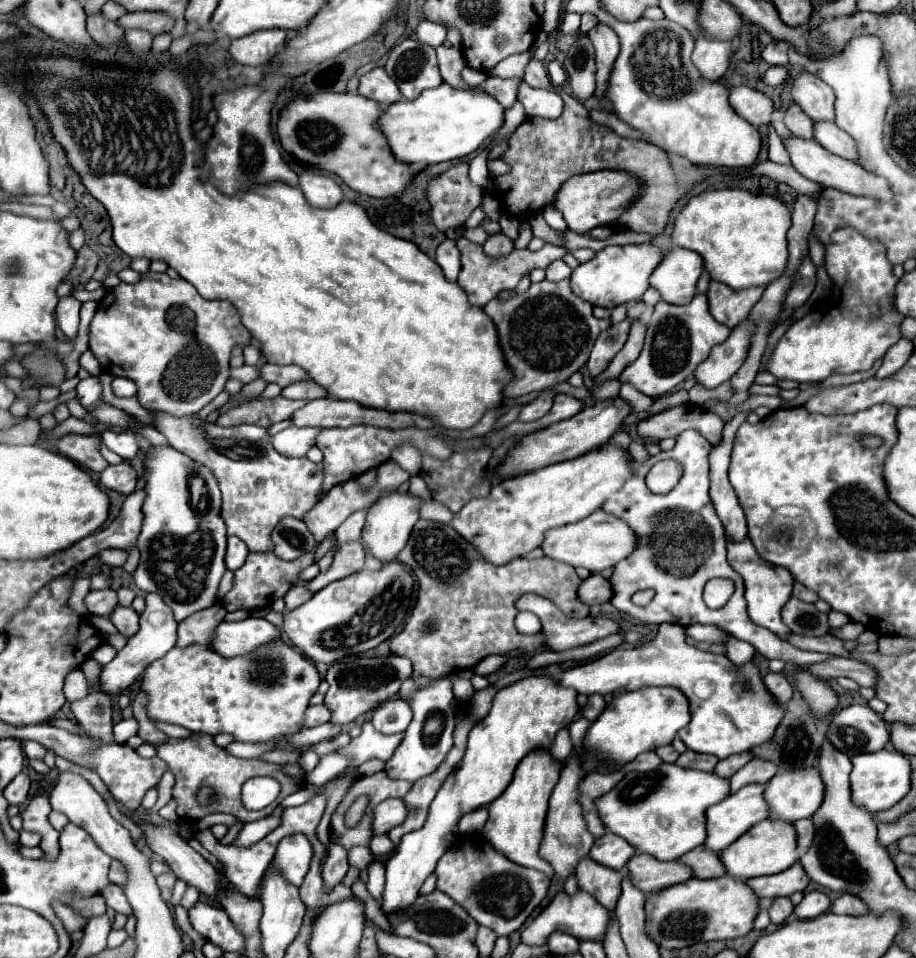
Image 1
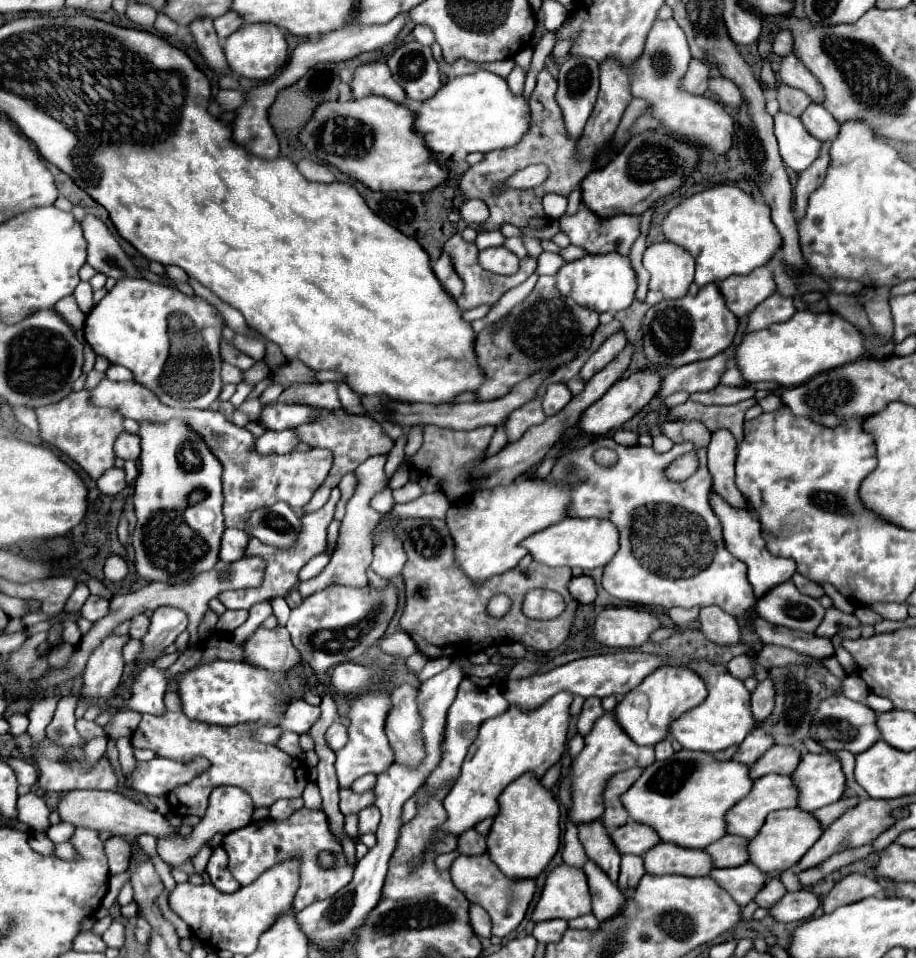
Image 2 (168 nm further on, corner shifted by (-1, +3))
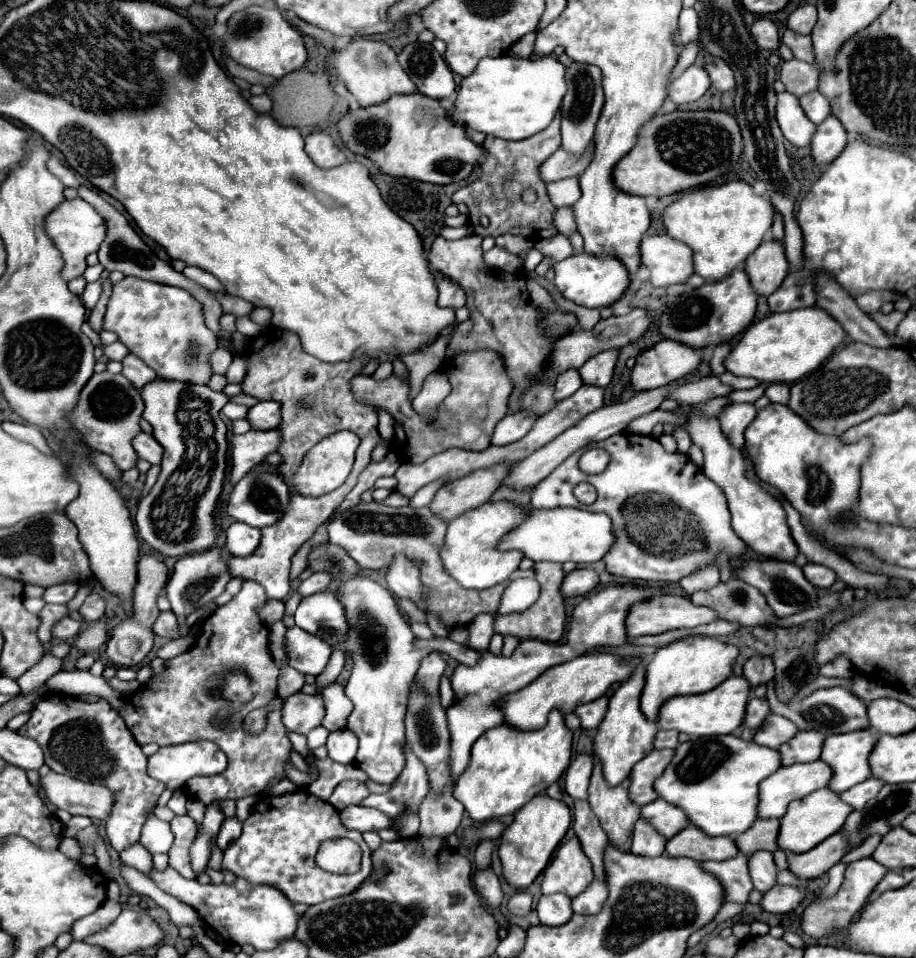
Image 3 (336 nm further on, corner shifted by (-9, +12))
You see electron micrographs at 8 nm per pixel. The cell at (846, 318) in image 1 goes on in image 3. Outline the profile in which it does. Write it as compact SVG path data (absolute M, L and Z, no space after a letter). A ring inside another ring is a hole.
M820 307L770 313L744 331L738 345L724 359L724 367L732 375L754 377L762 383L794 383L806 373L818 369L818 365L844 339L844 329Z

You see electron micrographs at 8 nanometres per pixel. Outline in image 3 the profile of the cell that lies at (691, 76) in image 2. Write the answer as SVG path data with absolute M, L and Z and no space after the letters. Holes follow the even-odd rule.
M690 65L672 85L670 85L670 99L676 105L698 101L710 87L710 77L700 65Z

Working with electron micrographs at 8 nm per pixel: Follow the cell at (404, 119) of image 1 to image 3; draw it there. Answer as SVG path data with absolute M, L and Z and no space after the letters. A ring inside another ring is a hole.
M510 55L486 57L476 71L462 79L458 99L450 117L464 127L490 133L508 141L528 139L544 131L562 105L566 93L566 67L552 55L520 59Z

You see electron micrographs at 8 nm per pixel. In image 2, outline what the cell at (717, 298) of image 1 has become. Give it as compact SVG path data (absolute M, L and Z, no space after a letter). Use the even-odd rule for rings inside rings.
M762 266L746 276L730 276L724 282L720 282L718 288L726 300L728 310L736 318L742 318L748 312L752 312L762 300L766 300L768 294L776 290L776 284L772 272L766 266Z

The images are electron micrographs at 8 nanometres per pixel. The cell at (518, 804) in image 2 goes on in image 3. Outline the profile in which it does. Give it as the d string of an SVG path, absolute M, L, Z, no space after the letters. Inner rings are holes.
M538 795L530 803L526 803L514 817L512 825L500 837L498 857L502 863L502 877L516 891L528 889L528 885L540 875L540 871L548 865L554 849L566 835L570 827L570 811L562 801L554 801L550 797Z

